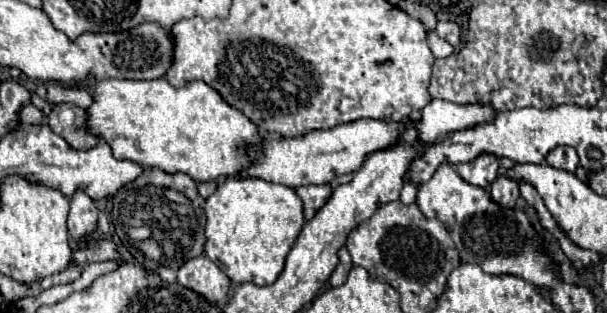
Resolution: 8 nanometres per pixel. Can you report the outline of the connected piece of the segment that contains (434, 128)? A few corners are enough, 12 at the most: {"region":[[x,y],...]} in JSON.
{"region":[[432,100],[414,120],[418,140],[494,120],[486,104]]}

